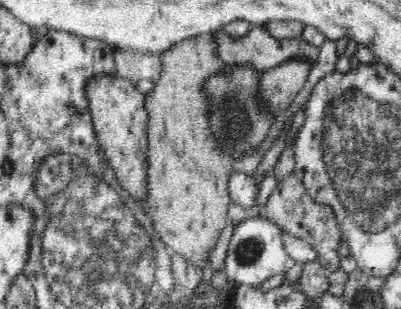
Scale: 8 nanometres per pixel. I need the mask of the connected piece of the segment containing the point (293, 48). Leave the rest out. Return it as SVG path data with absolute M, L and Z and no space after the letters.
M253 26L249 33L239 38L227 35L223 32L223 29L211 33L214 33L220 60L229 65L253 65L255 70L265 72L267 69L275 68L291 59L305 59L305 61L311 63L311 66L314 66L319 57L319 49L303 40L303 38L294 36L292 39L277 39L269 35L265 26Z

